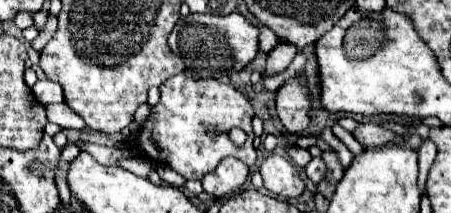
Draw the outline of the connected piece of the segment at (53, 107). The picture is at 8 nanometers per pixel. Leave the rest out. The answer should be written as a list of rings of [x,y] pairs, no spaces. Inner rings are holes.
[[[48,104],[44,108],[46,108],[48,120],[62,128],[76,128],[76,130],[86,128],[86,122],[68,104]]]

